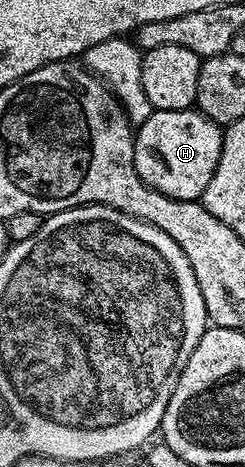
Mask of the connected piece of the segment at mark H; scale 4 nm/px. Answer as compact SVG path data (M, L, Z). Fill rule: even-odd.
M195 109L153 110L152 115L139 123L135 131L132 140L132 167L136 170L137 177L150 188L171 198L194 202L203 199L206 184L210 182L210 176L216 167L223 139L221 127Z

